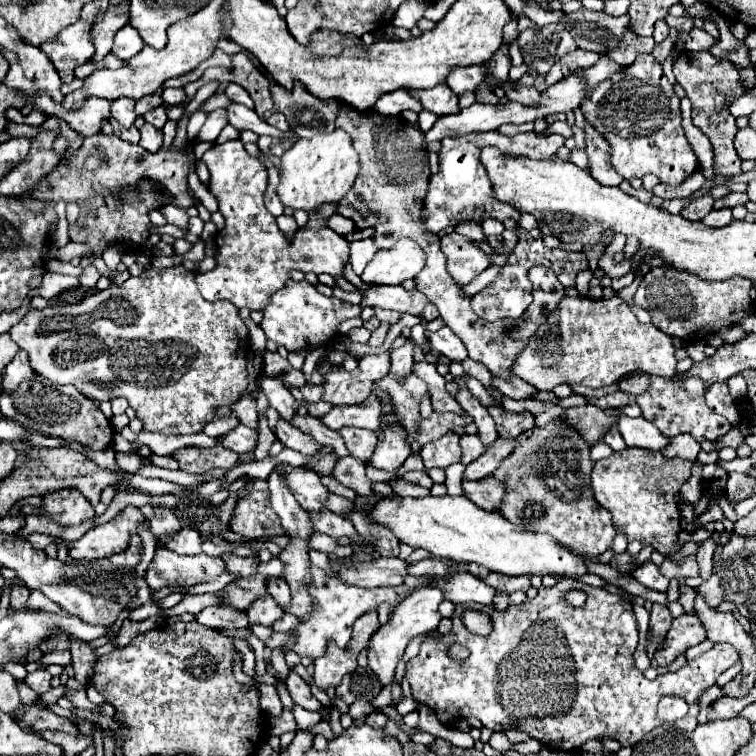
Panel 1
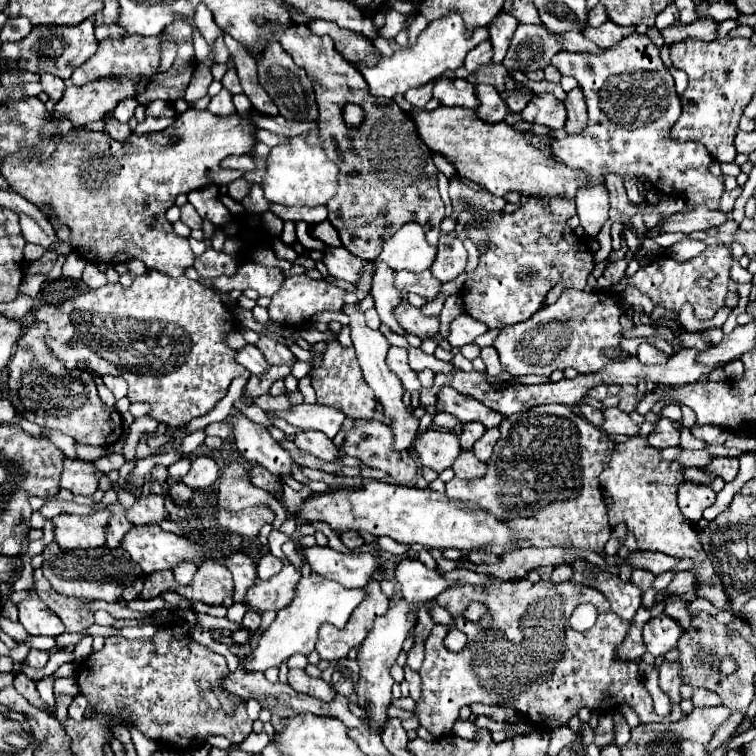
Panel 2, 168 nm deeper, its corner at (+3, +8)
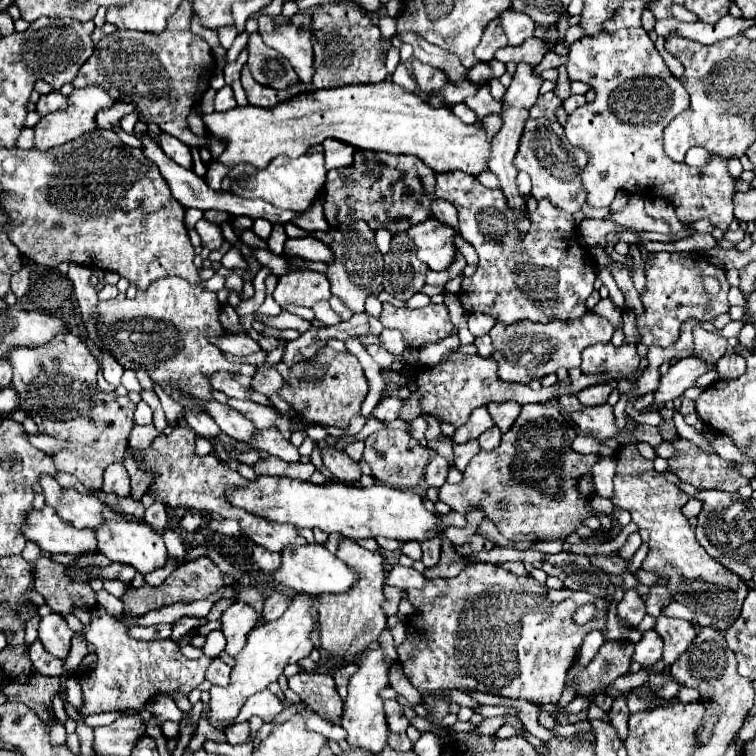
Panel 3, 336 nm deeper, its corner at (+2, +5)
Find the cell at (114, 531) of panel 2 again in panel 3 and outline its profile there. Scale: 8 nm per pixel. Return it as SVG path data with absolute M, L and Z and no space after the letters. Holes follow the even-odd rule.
M63 488L57 504L57 514L71 522L75 528L97 528L103 522L103 502L91 494L79 494L73 488Z

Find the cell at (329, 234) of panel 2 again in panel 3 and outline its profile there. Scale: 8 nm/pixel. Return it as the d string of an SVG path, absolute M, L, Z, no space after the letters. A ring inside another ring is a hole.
M325 192L321 194L321 198L317 198L317 202L313 202L313 206L309 206L309 210L297 214L297 218L293 218L291 224L309 232L327 230L329 224L325 222L325 216L323 216L323 202L325 202Z

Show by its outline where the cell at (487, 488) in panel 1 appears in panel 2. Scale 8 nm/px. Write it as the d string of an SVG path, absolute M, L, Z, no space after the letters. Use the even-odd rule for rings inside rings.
M462 451L460 457L452 465L456 477L460 479L478 479L486 471L486 463L478 461L472 451Z

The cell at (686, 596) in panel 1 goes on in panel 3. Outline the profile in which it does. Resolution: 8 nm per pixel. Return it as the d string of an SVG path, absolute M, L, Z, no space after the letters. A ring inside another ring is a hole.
M659 616L657 624L655 624L657 634L663 638L663 662L665 668L669 668L677 656L681 656L687 646L693 642L693 638L697 636L695 626L691 626L687 620L679 620L679 618L665 618Z

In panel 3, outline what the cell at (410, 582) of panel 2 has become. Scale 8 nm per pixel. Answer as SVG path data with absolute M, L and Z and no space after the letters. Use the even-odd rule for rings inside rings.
M395 564L393 570L389 570L387 574L387 584L395 586L399 590L411 590L411 588L423 588L425 586L425 578L421 572Z

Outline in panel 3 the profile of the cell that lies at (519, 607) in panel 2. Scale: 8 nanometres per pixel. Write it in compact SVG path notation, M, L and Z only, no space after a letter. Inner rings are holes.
M493 564L465 566L455 578L433 578L425 584L425 588L411 590L409 602L413 604L415 612L405 618L405 640L395 650L405 676L421 692L423 706L431 718L443 718L449 714L447 702L437 702L427 694L445 688L469 688L485 694L533 700L541 704L559 702L565 688L565 674L571 668L579 646L583 646L583 638L593 628L603 630L607 620L603 598L567 588L551 590L531 576L515 576ZM585 604L595 604L595 618L585 626L577 626L571 618L575 610Z

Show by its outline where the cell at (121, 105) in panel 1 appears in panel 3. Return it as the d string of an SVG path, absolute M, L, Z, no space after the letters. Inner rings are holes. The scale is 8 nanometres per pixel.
M115 102L109 110L99 110L97 112L97 126L99 128L107 128L107 130L115 130L119 128L119 122L123 116L135 112L133 104L123 104L123 102Z

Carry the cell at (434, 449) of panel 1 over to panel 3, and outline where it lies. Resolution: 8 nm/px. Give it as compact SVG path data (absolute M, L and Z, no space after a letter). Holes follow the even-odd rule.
M435 454L425 470L425 482L431 486L431 488L441 488L445 484L445 478L447 478L447 472L449 472L449 464L443 456Z

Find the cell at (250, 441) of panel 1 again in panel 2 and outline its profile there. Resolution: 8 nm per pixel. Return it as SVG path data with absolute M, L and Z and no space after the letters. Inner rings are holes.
M220 421L220 423L210 423L206 429L204 429L206 435L216 435L220 439L230 439L232 437L232 425L228 421Z

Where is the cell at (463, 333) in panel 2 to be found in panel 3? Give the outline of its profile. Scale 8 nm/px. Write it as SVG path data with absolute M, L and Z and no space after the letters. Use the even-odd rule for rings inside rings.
M471 314L469 316L469 330L473 336L483 336L495 326L495 322L497 322L497 318L493 318L489 314Z

